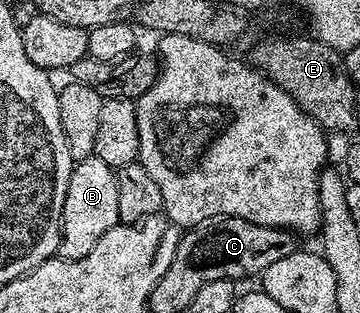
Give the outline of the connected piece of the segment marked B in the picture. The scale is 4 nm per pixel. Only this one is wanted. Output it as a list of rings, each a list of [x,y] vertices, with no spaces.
[[[93,156],[75,161],[74,171],[68,180],[68,192],[64,196],[62,213],[62,239],[58,245],[57,257],[80,260],[96,248],[96,240],[104,236],[113,226],[119,225],[118,180],[115,171],[104,160]]]

